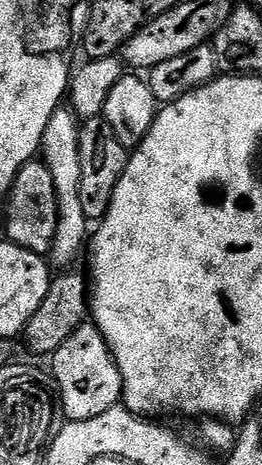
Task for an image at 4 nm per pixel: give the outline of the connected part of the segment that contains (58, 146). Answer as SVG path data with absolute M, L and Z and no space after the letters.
M62 105L47 121L47 129L43 129L43 141L39 152L40 158L51 169L51 181L55 181L55 193L59 201L59 229L55 233L51 263L57 269L69 269L81 255L81 250L86 250L87 236L91 231L91 220L83 213L83 165L81 164L81 128L77 114L68 106Z

